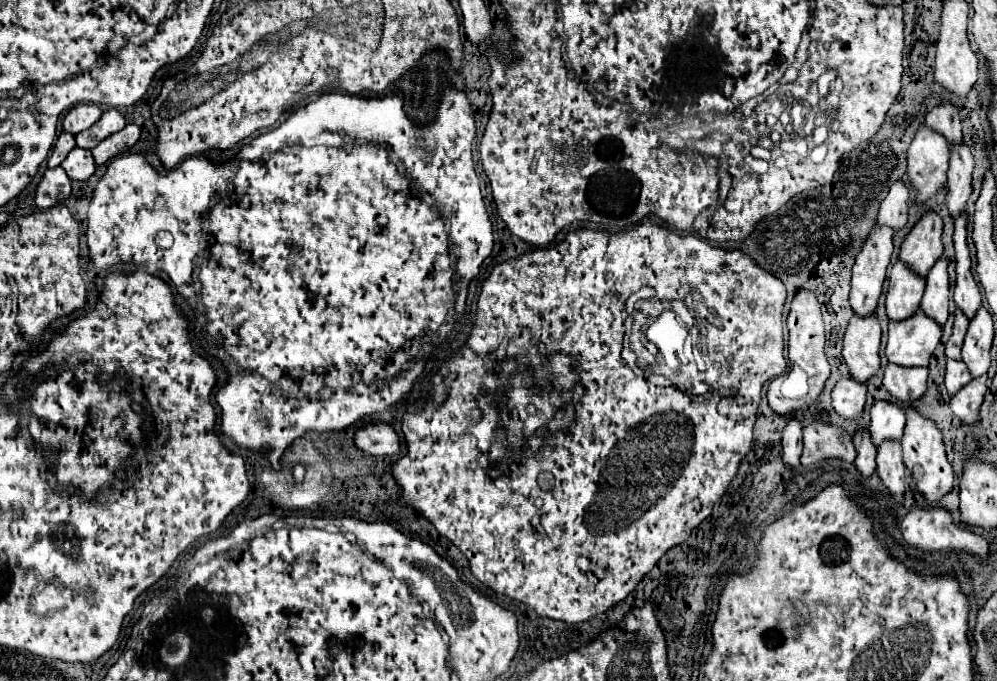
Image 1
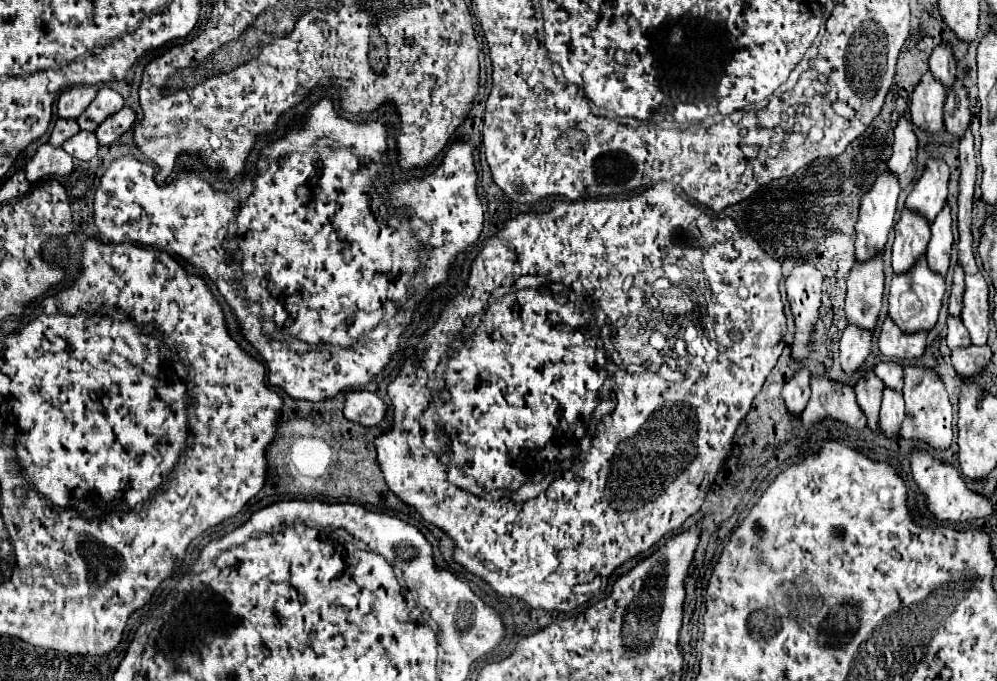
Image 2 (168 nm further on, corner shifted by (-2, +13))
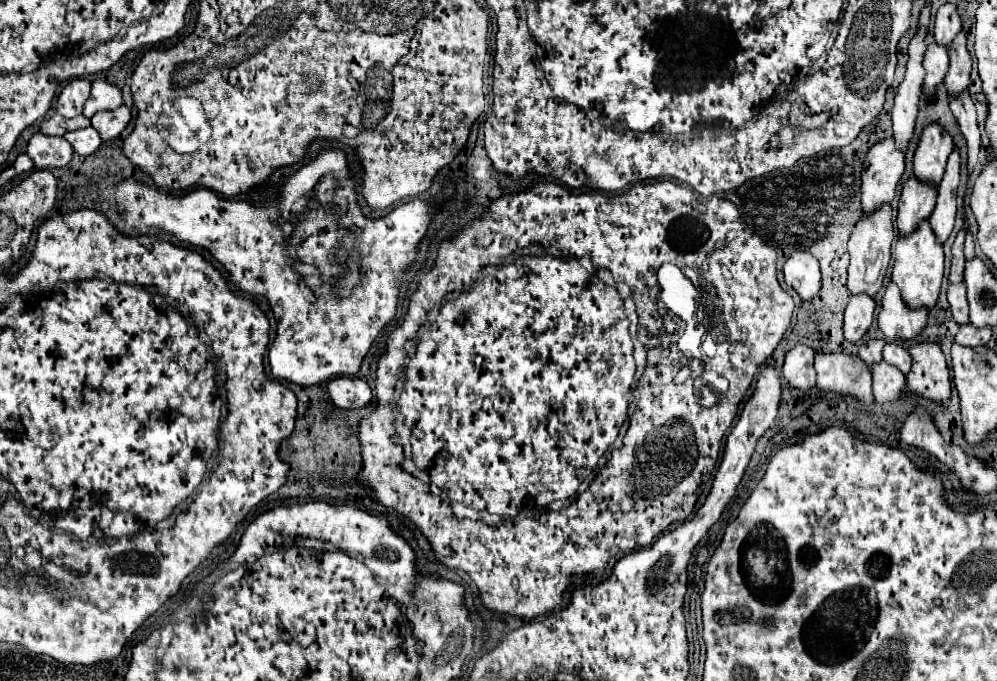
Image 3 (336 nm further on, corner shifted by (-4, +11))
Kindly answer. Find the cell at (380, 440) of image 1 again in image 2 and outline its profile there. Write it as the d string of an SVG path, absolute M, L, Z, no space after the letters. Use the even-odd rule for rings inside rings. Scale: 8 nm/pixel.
M359 389L345 395L343 415L363 427L377 427L385 419L385 403L371 391Z

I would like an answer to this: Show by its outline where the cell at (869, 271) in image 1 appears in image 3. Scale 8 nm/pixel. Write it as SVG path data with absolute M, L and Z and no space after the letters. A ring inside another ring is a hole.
M889 137L869 149L865 163L867 167L861 175L861 205L863 213L871 215L895 199L905 171L905 155L895 149Z

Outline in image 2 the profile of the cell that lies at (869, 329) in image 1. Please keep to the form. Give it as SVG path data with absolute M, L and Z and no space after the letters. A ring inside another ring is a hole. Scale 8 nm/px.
M883 253L869 261L855 261L847 279L847 321L873 331L883 297Z

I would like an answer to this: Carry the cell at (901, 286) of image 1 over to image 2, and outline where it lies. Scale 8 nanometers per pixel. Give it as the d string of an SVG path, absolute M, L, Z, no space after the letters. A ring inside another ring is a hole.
M903 209L901 219L895 223L895 241L893 241L893 269L895 273L909 271L917 257L925 255L929 243L929 221L921 213L909 213Z

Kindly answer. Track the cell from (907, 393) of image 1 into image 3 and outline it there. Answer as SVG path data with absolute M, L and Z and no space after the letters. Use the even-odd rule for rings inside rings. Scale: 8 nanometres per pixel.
M889 283L877 321L885 341L913 341L927 325L927 311L907 311L899 299L899 289Z

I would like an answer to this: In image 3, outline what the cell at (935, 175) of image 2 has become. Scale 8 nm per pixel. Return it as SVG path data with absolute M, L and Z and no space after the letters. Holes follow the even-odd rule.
M929 125L923 131L919 147L915 151L915 161L913 161L915 177L923 183L939 187L951 151L953 151L951 137L939 125Z

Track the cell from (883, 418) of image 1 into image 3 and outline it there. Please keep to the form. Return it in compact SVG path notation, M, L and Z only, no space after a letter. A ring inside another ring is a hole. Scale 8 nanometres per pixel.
M887 343L885 349L883 349L883 359L885 359L885 363L897 367L901 373L909 373L911 355L909 355L909 351L903 345L899 345L899 343Z

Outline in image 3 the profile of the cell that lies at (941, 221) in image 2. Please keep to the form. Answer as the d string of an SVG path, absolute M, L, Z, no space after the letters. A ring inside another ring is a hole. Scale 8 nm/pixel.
M955 149L949 155L947 161L947 171L943 177L943 183L939 185L939 197L937 197L937 207L929 219L929 225L937 237L937 241L943 245L951 231L953 231L953 223L955 223L955 213L957 213L957 205L955 205L955 195L957 195L957 185L959 185L959 151Z

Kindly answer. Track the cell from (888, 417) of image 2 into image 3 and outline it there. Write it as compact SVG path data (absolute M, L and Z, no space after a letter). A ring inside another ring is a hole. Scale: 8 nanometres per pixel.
M879 363L873 371L873 395L879 405L895 403L901 397L901 389L905 387L905 375L895 371L895 367L887 363Z

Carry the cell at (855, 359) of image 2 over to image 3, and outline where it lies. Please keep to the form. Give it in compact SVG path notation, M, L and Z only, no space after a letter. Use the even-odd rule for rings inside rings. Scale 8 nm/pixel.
M869 295L849 297L849 305L845 309L845 341L863 339L871 327L875 311L875 301Z

